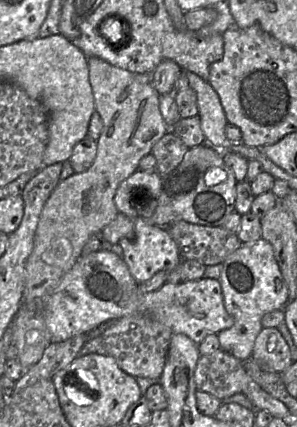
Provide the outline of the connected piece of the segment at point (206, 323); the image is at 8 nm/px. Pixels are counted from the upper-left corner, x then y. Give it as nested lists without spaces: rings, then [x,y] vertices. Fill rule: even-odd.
[[[101,250],[81,257],[63,276],[46,306],[45,323],[52,343],[87,334],[106,321],[142,315],[188,336],[197,345],[209,334],[218,334],[234,324],[224,307],[222,287],[217,279],[202,278],[178,284],[165,283],[159,290],[141,292],[122,257]]]

